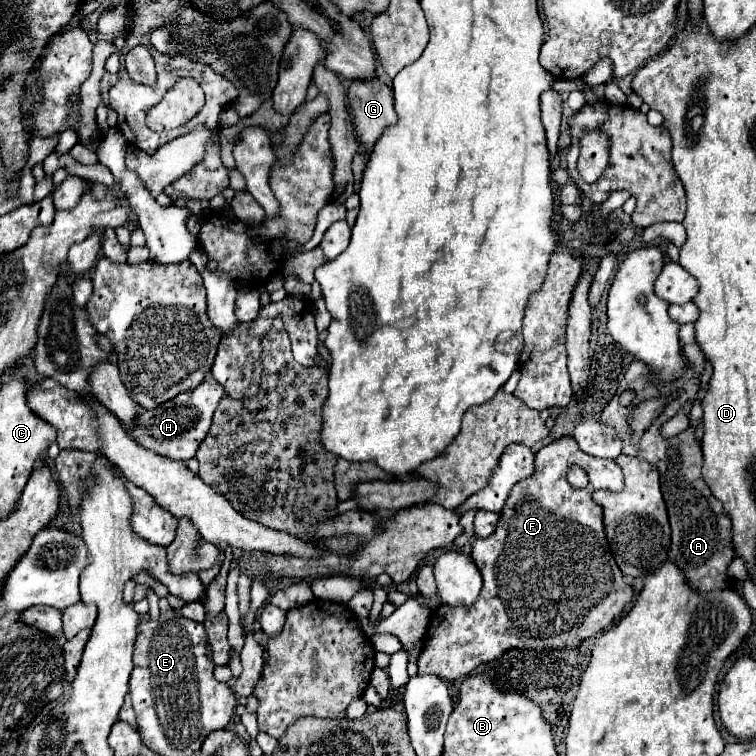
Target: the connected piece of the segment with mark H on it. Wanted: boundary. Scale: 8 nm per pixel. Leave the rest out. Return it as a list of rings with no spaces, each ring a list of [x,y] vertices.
[[[208,378],[198,388],[182,392],[176,398],[160,404],[158,408],[146,410],[146,408],[138,406],[138,416],[134,418],[134,424],[132,424],[134,428],[126,428],[126,434],[132,440],[136,440],[140,446],[144,446],[164,458],[186,462],[186,460],[194,458],[200,442],[208,434],[212,414],[222,396],[224,396],[224,388],[218,382]]]

